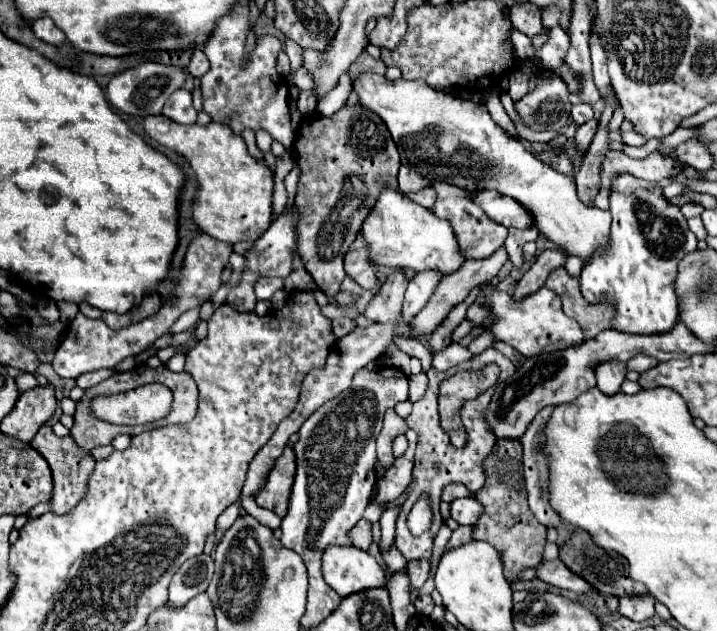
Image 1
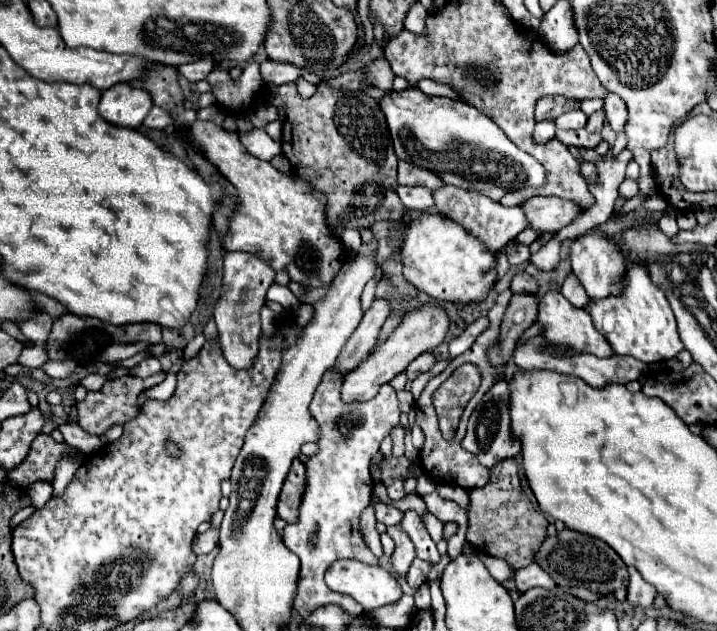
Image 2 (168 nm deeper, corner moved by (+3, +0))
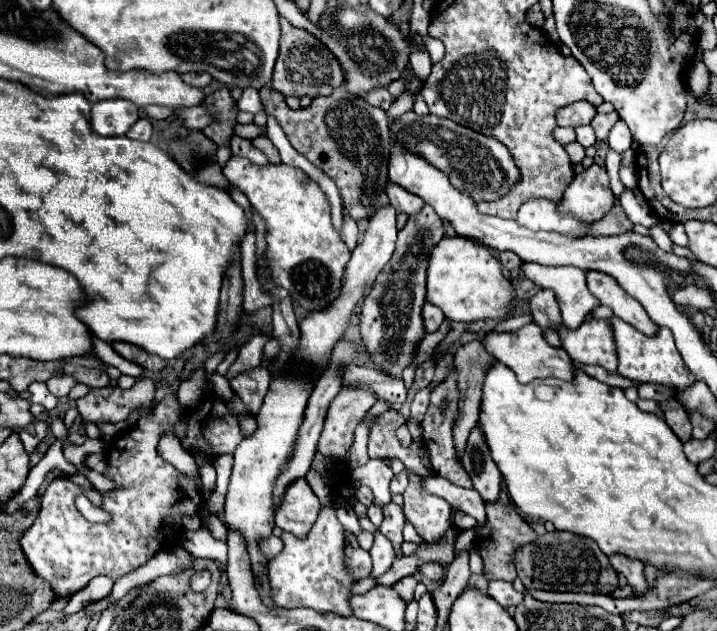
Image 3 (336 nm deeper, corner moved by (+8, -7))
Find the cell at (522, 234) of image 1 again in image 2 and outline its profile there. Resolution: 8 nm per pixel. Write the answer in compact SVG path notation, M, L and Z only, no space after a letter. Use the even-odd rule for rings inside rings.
M519 272L513 280L511 280L511 290L513 294L535 294L539 292L539 284L533 276L529 276L527 272Z

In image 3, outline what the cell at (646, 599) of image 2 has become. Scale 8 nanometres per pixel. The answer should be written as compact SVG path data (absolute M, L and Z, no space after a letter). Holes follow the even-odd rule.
M612 555L610 557L612 567L622 573L628 581L628 585L634 589L634 595L640 595L648 589L646 579L644 579L644 565L638 559L624 559L624 555Z

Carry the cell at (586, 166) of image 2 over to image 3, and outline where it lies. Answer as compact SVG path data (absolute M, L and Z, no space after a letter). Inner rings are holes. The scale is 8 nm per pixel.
M592 165L578 173L558 203L560 215L572 215L582 223L596 223L612 211L612 191L606 169Z

